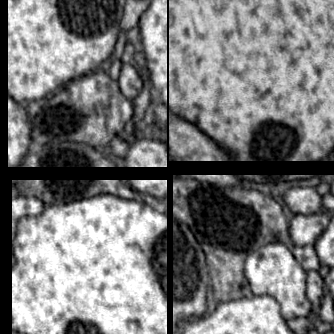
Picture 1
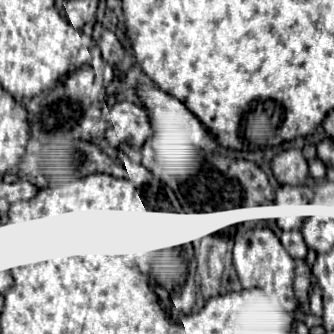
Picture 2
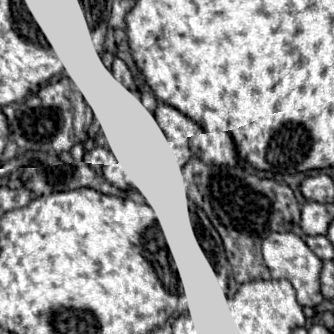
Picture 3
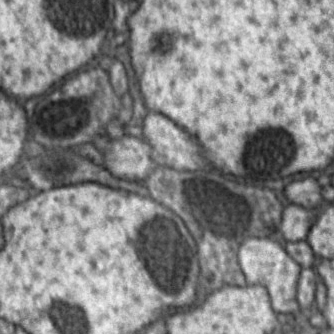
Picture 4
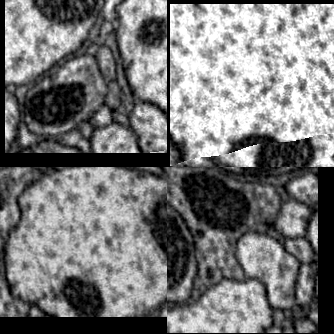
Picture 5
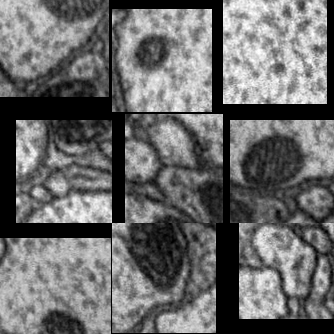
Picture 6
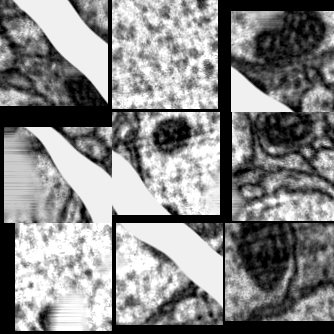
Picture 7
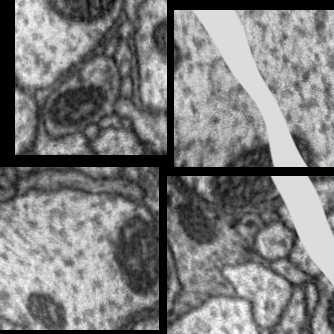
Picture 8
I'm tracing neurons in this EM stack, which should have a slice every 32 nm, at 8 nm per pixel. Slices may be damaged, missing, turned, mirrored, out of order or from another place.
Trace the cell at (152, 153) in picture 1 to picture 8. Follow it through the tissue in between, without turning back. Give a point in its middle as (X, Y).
(116, 146)

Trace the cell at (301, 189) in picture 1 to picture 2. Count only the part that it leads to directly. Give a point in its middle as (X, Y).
(288, 167)

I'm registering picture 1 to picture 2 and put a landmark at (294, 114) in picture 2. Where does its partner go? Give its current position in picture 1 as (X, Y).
(306, 142)

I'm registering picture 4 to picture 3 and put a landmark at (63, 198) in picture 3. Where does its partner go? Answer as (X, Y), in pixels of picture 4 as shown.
(65, 193)

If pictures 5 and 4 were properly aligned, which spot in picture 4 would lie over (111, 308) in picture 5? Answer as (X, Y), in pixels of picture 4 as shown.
(96, 329)

